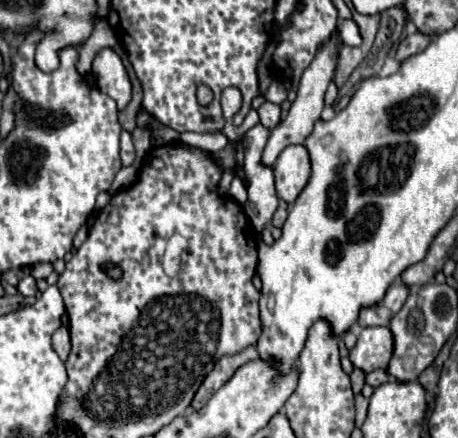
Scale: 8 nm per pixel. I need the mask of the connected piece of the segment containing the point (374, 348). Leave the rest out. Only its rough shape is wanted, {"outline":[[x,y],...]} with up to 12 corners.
{"outline":[[366,327],[350,361],[366,375],[392,357],[388,327]]}

